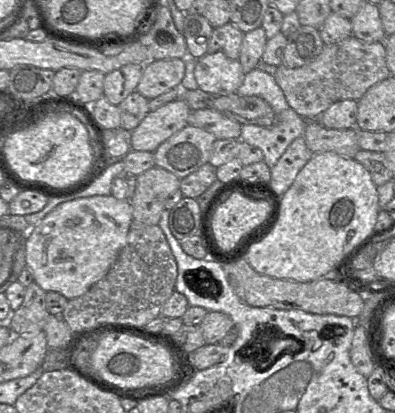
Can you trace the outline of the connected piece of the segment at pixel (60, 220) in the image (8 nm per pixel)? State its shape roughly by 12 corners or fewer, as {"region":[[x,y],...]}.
{"region":[[130,200],[61,203],[26,232],[46,292],[77,298],[127,242]]}

